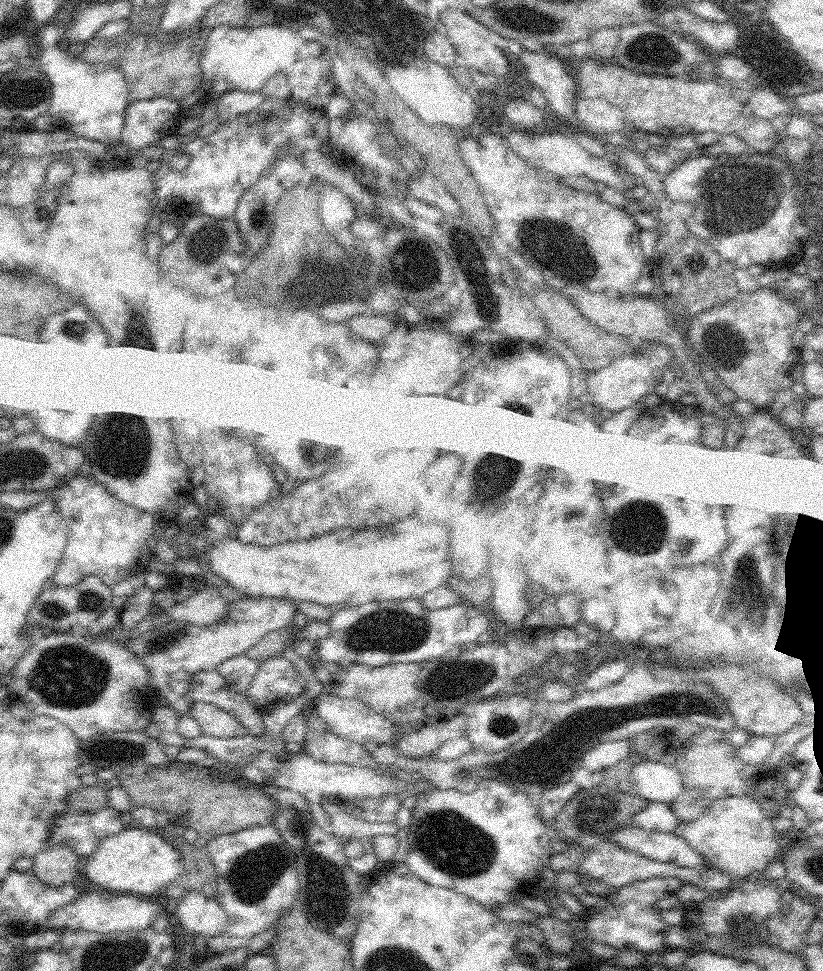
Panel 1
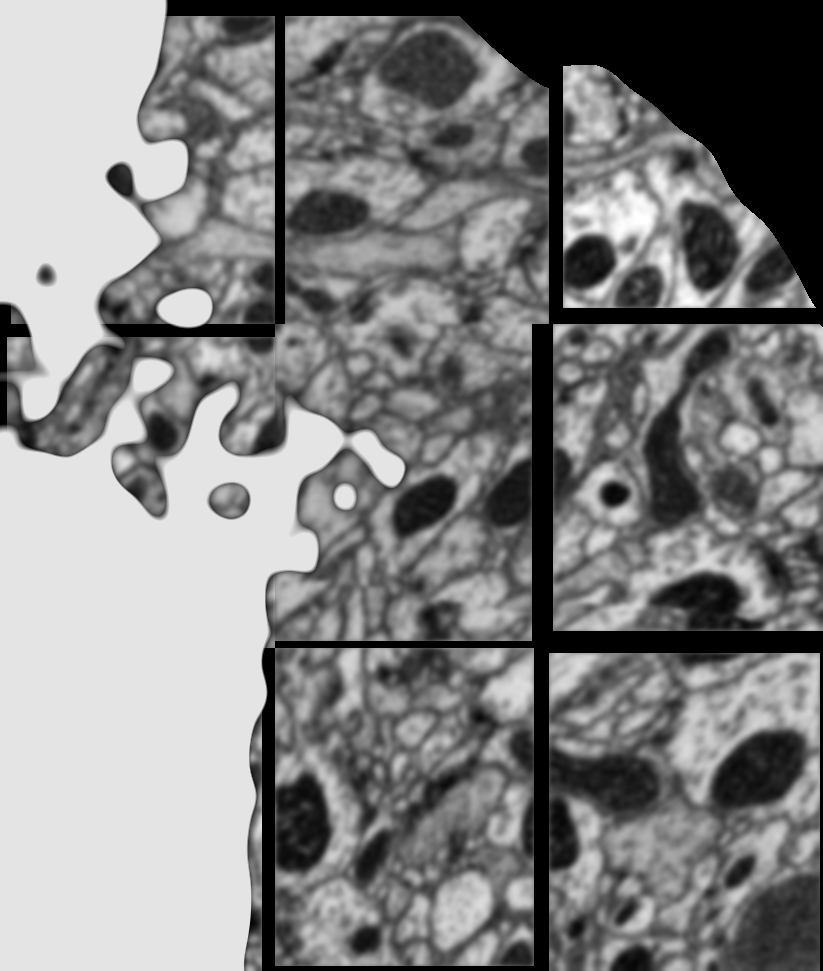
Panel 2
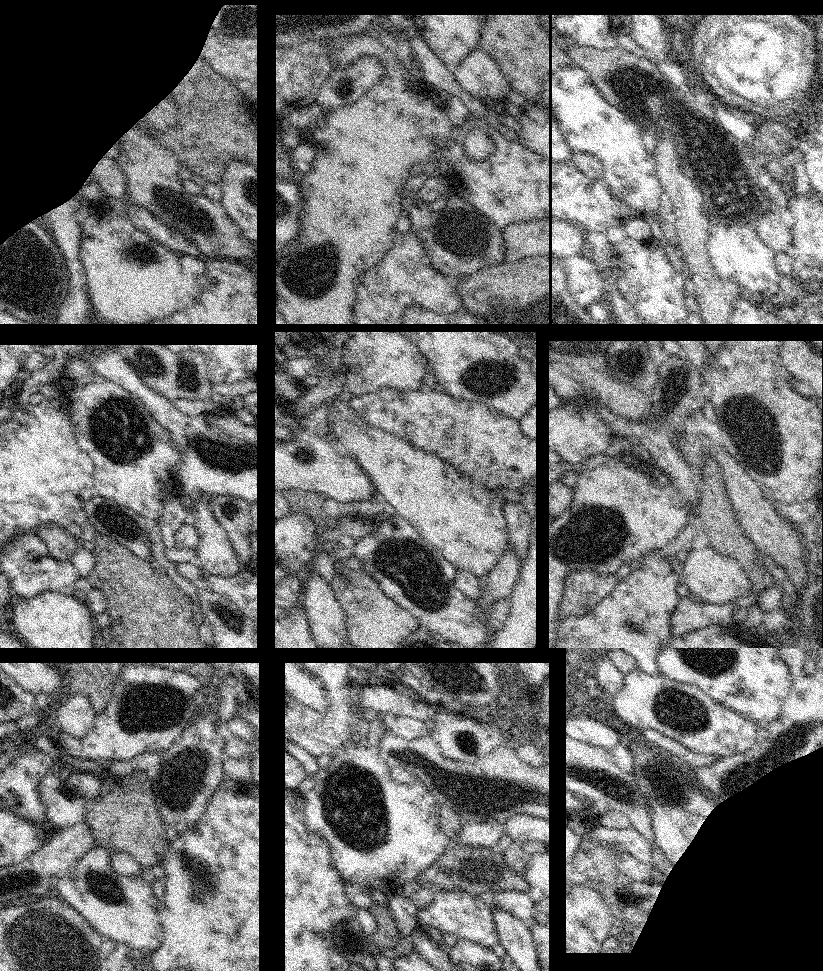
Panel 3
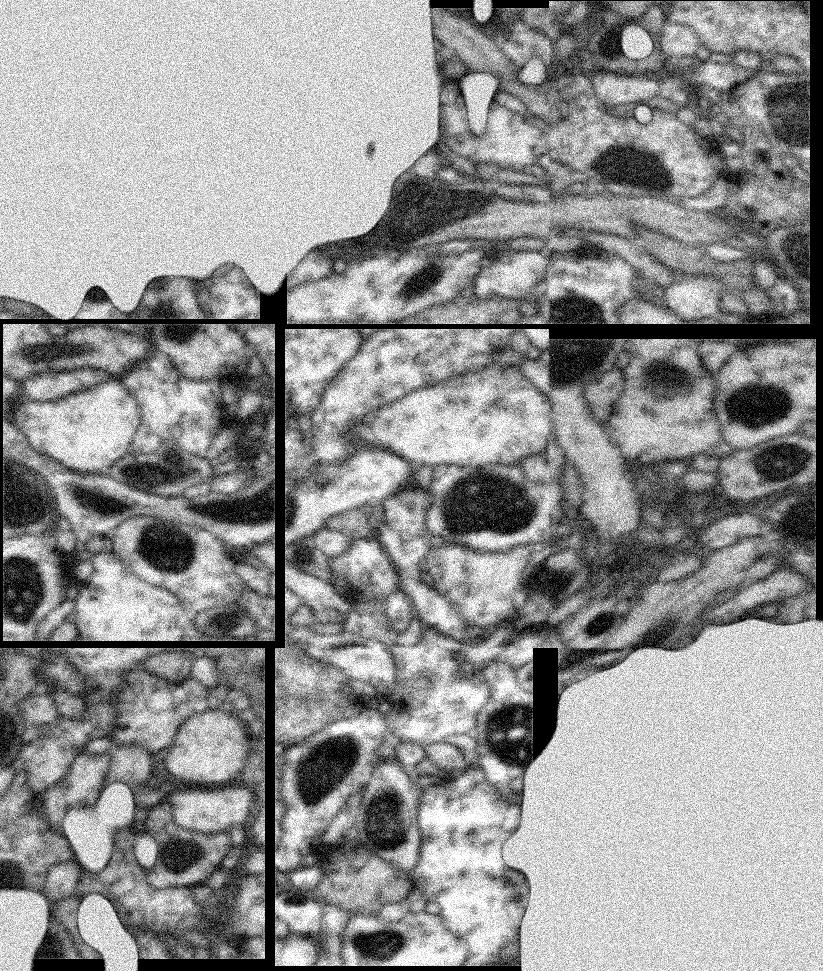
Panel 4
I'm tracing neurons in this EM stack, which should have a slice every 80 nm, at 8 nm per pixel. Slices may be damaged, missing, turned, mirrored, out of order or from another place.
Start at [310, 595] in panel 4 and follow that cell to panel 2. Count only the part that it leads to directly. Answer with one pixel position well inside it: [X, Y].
[412, 731]

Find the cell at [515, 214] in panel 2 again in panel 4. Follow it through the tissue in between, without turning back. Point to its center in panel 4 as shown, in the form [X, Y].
[693, 299]

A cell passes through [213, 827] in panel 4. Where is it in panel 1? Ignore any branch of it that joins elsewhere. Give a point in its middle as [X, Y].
[95, 912]

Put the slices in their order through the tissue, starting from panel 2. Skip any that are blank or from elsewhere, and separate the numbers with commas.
2, 1, 3, 4

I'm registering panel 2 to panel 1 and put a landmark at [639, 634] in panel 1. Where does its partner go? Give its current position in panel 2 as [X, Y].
[630, 342]

